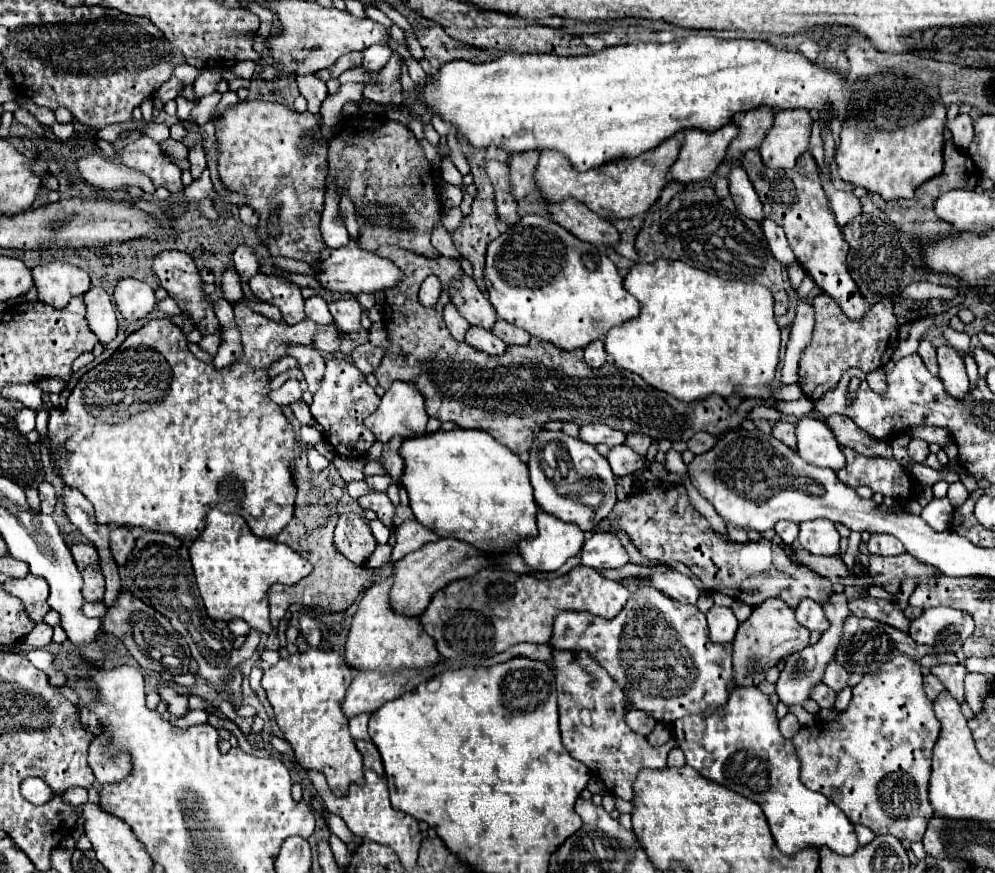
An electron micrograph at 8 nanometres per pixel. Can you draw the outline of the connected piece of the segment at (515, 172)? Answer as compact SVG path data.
M532 150L526 154L512 154L510 158L510 182L512 194L516 200L522 200L528 192L536 190L536 162L540 158L540 150Z

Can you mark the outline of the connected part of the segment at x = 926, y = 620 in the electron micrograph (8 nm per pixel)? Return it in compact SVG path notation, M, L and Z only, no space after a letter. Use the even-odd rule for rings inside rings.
M936 606L922 612L920 618L910 622L910 636L918 644L934 646L936 652L958 652L964 640L974 632L974 620L970 614Z

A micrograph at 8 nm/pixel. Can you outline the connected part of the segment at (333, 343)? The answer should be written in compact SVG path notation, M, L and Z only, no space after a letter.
M322 326L322 332L316 334L316 348L322 352L340 352L340 338L336 336L334 326Z

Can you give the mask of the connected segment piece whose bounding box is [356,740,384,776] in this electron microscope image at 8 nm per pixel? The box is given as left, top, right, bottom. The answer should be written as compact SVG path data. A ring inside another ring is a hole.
M358 740L356 746L358 746L358 752L360 752L362 758L364 758L364 768L372 768L372 770L378 772L380 776L384 776L378 748L376 748L372 742L364 742L364 740Z

